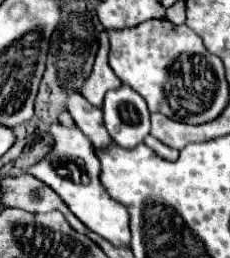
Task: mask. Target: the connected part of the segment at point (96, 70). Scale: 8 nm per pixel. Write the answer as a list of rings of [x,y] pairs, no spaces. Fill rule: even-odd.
[[[107,32],[99,34],[99,50],[97,50],[97,58],[93,64],[93,70],[89,74],[89,78],[83,82],[85,86],[81,88],[81,94],[95,106],[101,108],[103,106],[103,98],[105,92],[115,90],[121,86],[121,80],[115,76],[115,72],[111,70],[109,62],[107,62],[107,54],[109,54],[109,40],[107,40]]]

